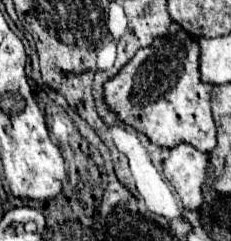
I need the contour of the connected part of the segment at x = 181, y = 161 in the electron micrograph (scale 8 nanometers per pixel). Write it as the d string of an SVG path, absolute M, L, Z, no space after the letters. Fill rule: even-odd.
M179 144L171 148L169 158L165 158L163 168L167 180L173 184L187 210L197 210L203 202L201 186L205 180L205 168L209 158L191 144Z

